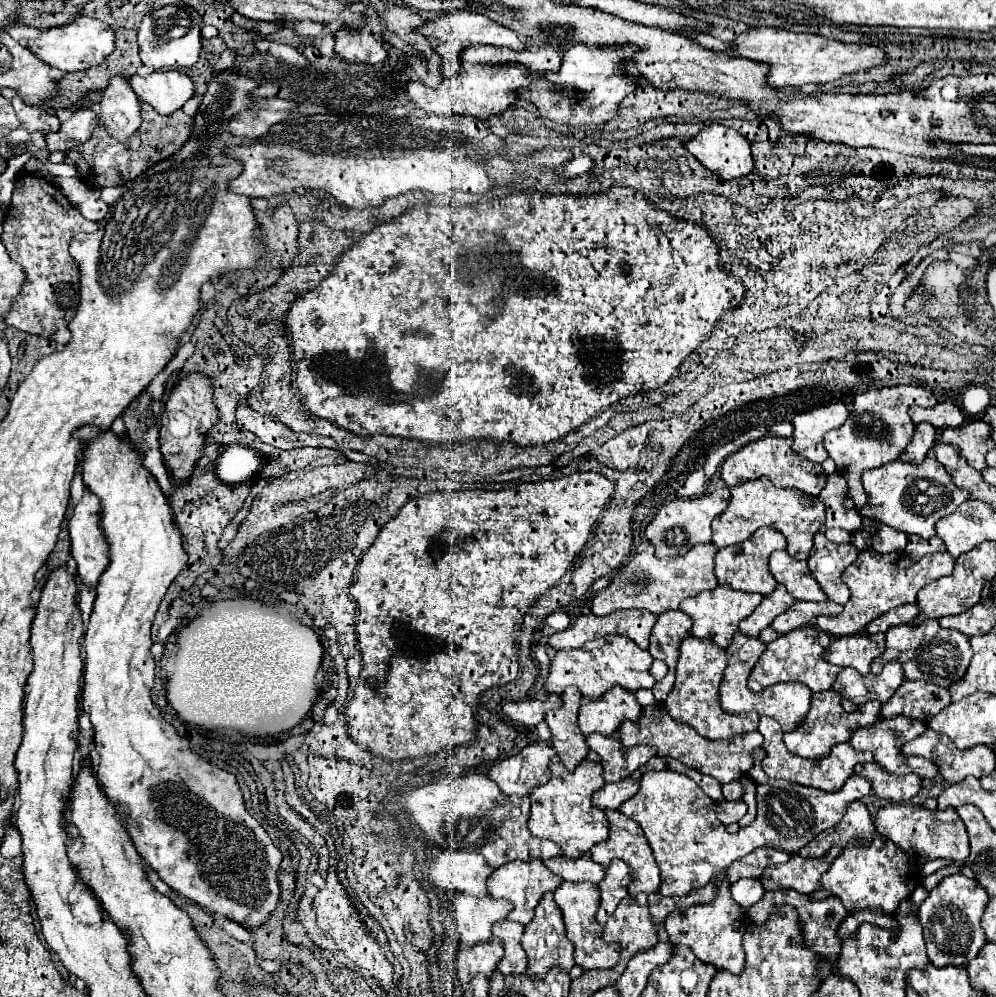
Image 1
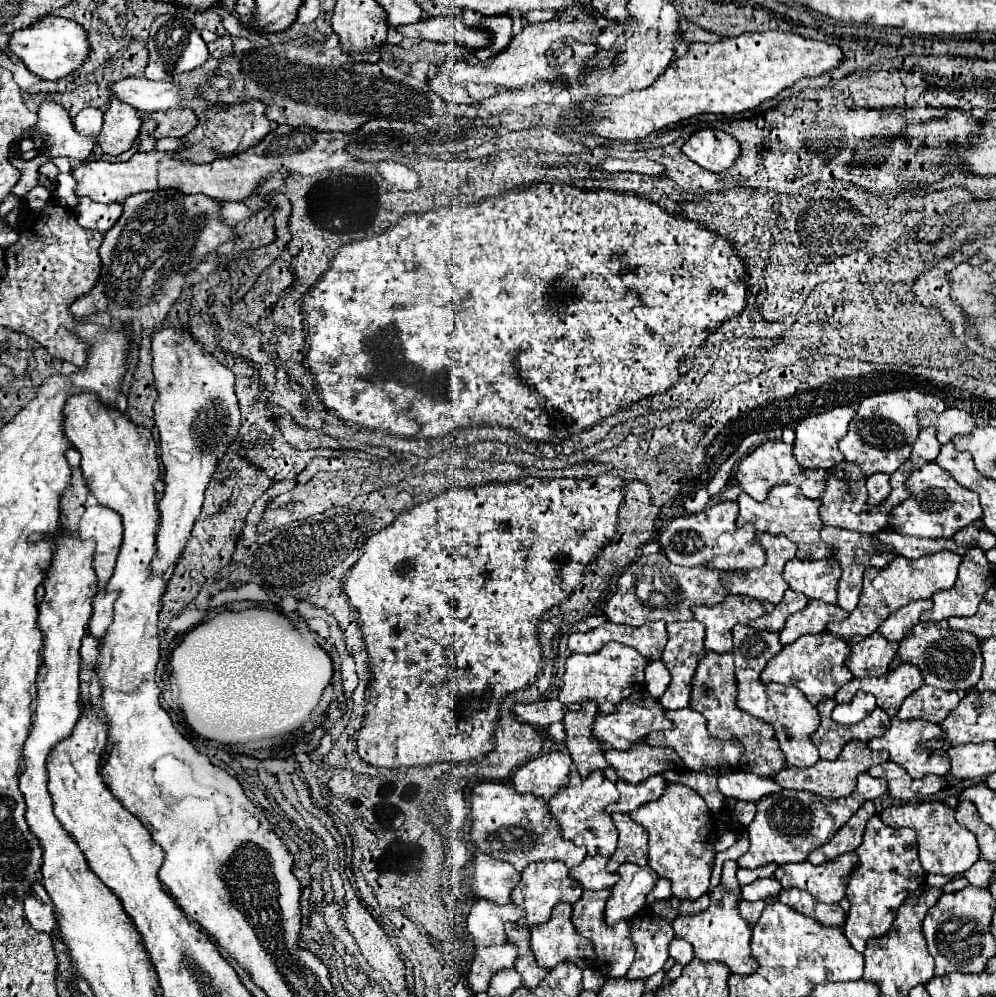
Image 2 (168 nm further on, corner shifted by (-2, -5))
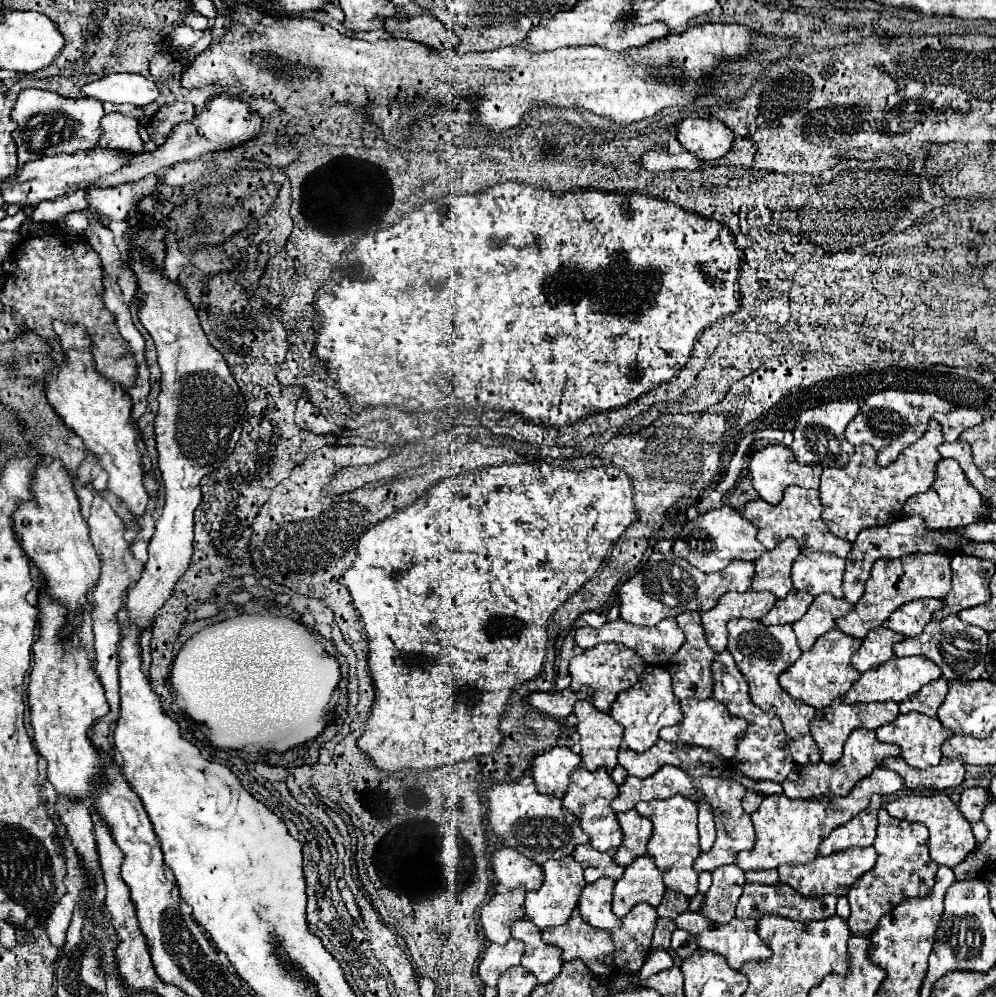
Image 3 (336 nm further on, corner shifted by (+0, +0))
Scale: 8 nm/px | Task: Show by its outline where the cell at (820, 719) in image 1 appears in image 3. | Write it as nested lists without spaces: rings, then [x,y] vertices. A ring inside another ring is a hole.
[[[840,697],[836,701],[832,701],[832,705],[828,705],[828,709],[820,709],[816,711],[816,717],[812,719],[812,737],[820,747],[822,753],[822,761],[824,763],[834,763],[842,757],[842,747],[848,739],[848,735],[858,729],[878,729],[886,723],[892,723],[898,715],[898,703],[896,701],[884,701],[884,703],[856,703],[856,705],[848,705],[844,703]]]

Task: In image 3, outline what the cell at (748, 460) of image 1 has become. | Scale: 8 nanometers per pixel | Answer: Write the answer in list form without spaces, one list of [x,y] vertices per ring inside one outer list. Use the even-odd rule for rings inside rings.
[[[768,445],[760,451],[756,451],[752,461],[750,461],[748,471],[750,471],[750,479],[752,479],[756,493],[764,501],[768,501],[770,505],[778,505],[782,501],[786,487],[790,487],[790,485],[798,485],[798,487],[806,487],[806,489],[818,489],[820,487],[820,475],[822,475],[820,465],[810,467],[810,465],[798,463],[796,457],[792,455],[792,451],[784,445]]]

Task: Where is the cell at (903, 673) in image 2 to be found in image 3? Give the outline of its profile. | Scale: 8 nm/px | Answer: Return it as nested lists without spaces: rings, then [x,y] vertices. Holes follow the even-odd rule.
[[[894,657],[880,665],[878,669],[870,669],[862,673],[862,677],[852,685],[852,689],[844,695],[844,703],[882,703],[882,701],[904,701],[912,693],[920,691],[922,685],[940,679],[940,667],[926,657]]]

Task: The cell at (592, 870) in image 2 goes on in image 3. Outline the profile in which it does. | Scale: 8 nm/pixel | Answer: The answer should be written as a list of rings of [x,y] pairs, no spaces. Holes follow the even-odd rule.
[[[586,843],[586,845],[578,845],[574,849],[572,857],[578,863],[586,863],[586,881],[588,883],[592,883],[592,881],[596,881],[600,877],[610,877],[610,879],[616,881],[616,879],[622,877],[620,873],[624,873],[624,867],[620,867],[620,865],[616,865],[612,861],[614,853],[616,853],[616,849],[600,853],[600,851],[592,849],[592,845]]]

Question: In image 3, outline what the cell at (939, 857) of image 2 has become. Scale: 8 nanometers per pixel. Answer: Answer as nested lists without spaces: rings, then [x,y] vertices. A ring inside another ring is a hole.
[[[906,795],[906,797],[894,799],[892,803],[888,803],[886,811],[892,817],[896,817],[896,819],[920,821],[920,823],[924,823],[928,827],[928,831],[930,831],[930,857],[938,865],[946,865],[946,867],[958,865],[960,861],[964,861],[964,857],[976,845],[976,839],[974,839],[974,833],[970,829],[970,823],[962,817],[958,805],[948,795],[932,795],[932,797]]]

